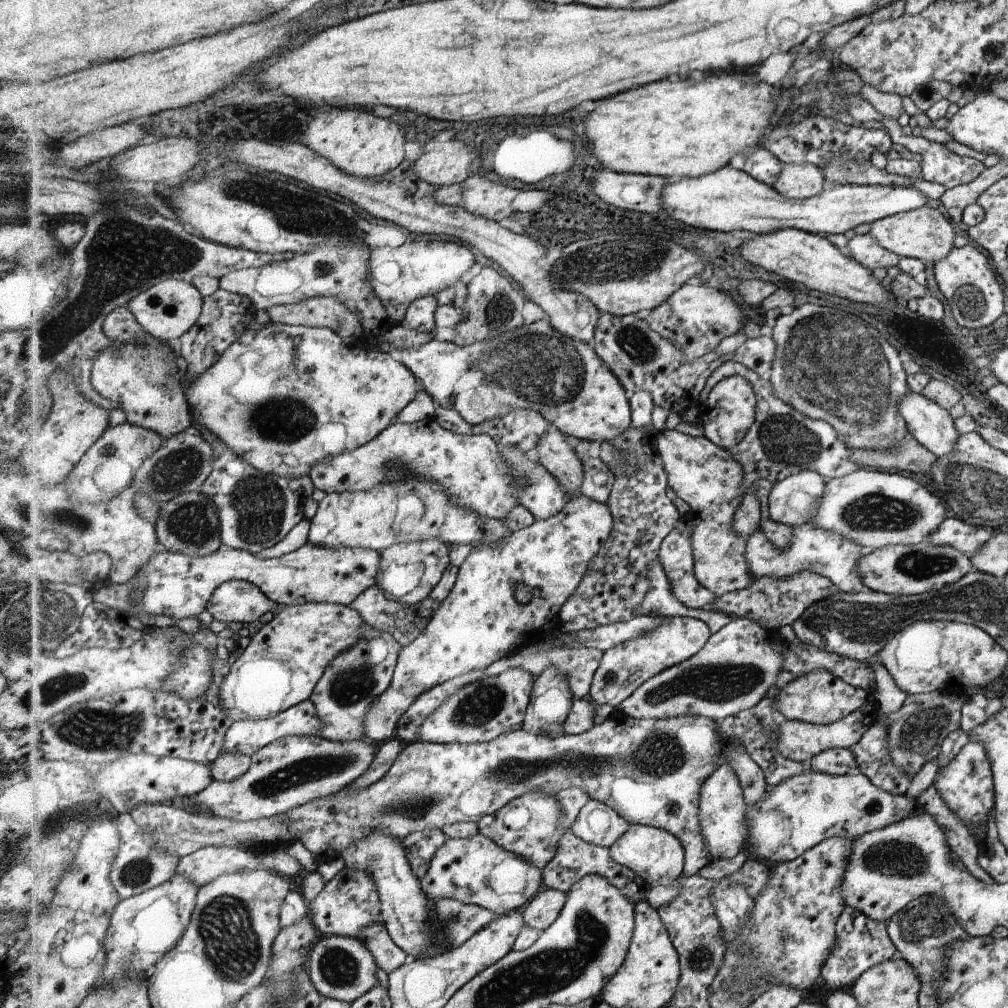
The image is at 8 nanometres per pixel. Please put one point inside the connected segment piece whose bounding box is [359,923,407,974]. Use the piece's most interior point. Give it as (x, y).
(389, 956)

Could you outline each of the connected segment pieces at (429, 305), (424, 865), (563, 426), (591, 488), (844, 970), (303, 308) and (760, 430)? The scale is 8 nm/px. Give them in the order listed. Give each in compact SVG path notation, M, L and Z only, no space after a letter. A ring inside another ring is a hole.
M436 296L421 297L409 306L401 324L421 332L435 332L438 329L436 319L439 307Z
M426 828L409 834L402 842L405 847L405 854L412 864L413 872L422 879L427 876L429 866L437 854L437 850L447 844L451 838L443 830Z
M548 318L531 326L523 324L521 328L515 328L500 336L499 340L497 337L487 338L469 346L459 346L452 340L433 339L413 348L398 349L391 344L383 344L380 348L396 361L408 366L421 382L421 388L427 391L438 405L457 410L463 420L473 426L495 417L505 418L506 414L513 412L515 408L531 408L541 412L561 432L580 440L600 440L601 443L614 441L632 428L630 394L619 382L619 378L609 370L609 366L601 360L594 344L565 336L563 332L553 328ZM509 364L515 364L514 374L509 375Z
M600 456L584 462L584 471L585 480L580 494L607 505L616 481L615 473Z
M847 906L843 910L836 929L839 946L833 949L828 962L822 968L820 976L821 981L824 981L829 986L829 989L853 986L864 972L881 962L885 962L885 960L891 959L896 951L887 936L885 923L875 922L869 916L855 910L855 908Z
M314 296L299 304L273 306L267 313L274 323L329 327L345 339L366 336L358 313L351 312L338 298Z
M727 361L715 369L707 379L707 388L703 392L703 398L709 398L711 391L723 379L739 375L745 377L755 389L757 396L757 420L749 429L748 434L735 448L732 448L733 458L743 464L745 470L745 493L747 493L755 482L749 482L749 474L755 470L763 472L761 476L773 476L769 478L776 485L781 480L795 476L803 470L814 470L821 473L821 476L828 480L847 476L852 472L863 469L863 466L855 464L851 454L857 448L849 448L845 440L841 440L837 430L823 420L813 420L799 410L795 410L785 400L777 398L773 384L769 377L763 377L753 369L747 368L744 364L734 361Z

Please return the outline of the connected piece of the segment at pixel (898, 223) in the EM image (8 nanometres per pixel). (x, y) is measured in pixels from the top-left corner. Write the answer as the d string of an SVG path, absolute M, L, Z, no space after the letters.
M919 206L913 210L893 214L873 221L873 240L881 245L881 248L897 254L899 257L911 257L922 262L937 263L943 260L951 252L953 246L953 228L951 222L939 210L927 206Z

